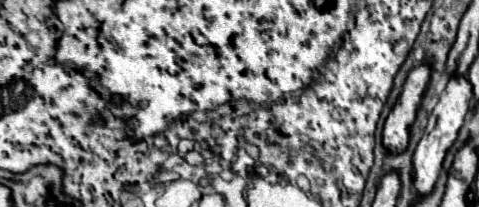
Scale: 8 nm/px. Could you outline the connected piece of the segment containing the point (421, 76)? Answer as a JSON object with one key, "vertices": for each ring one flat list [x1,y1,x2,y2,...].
{"vertices":[[420,63,412,67,412,71,408,73,402,93,390,111,382,133,384,147,388,147,390,153,402,153,408,147,410,125,416,119,416,111,420,107,422,95,430,81,430,73,432,73,432,67,428,63]]}

